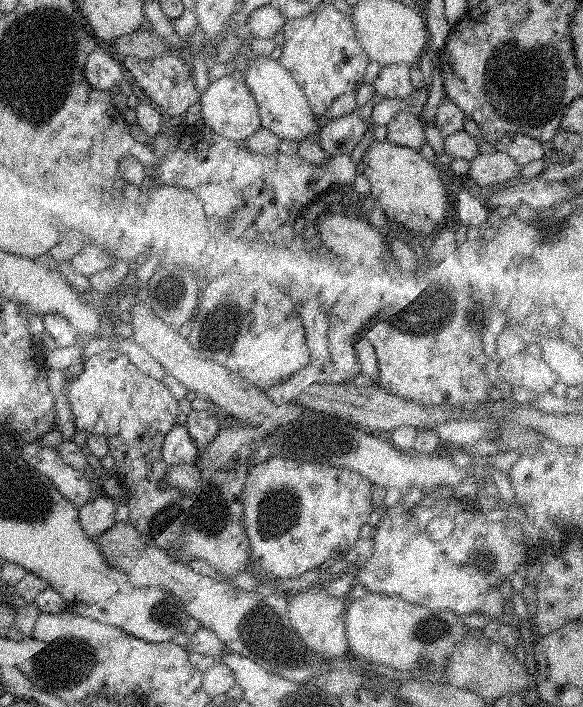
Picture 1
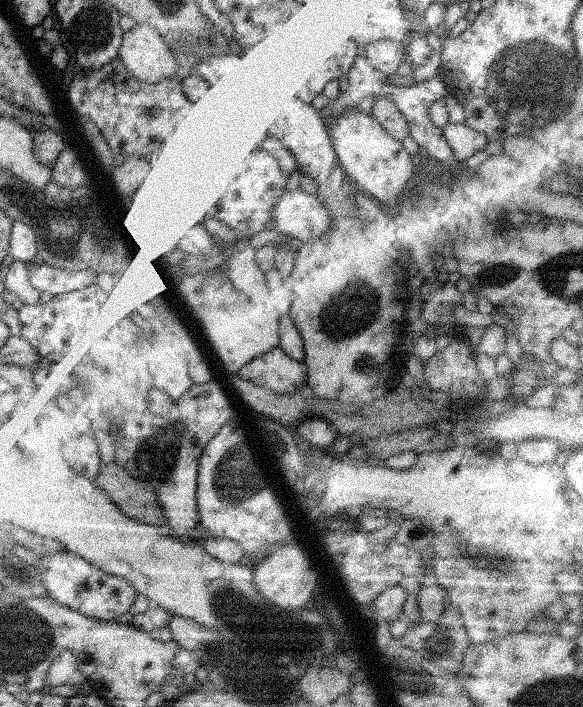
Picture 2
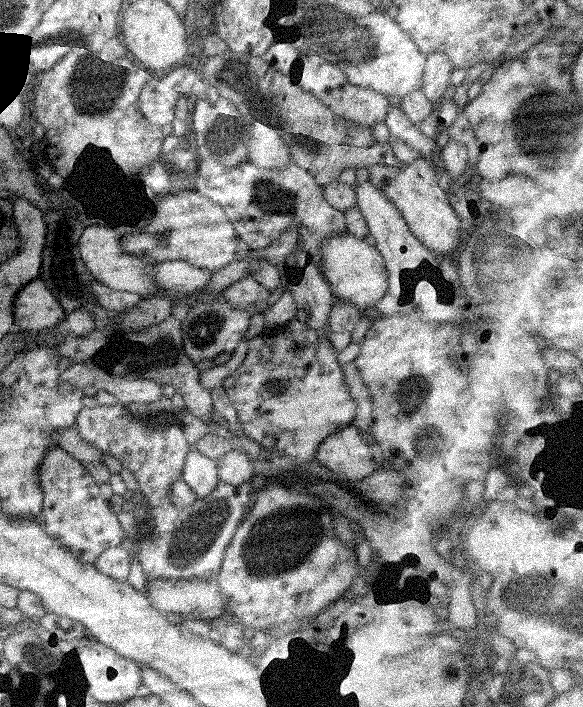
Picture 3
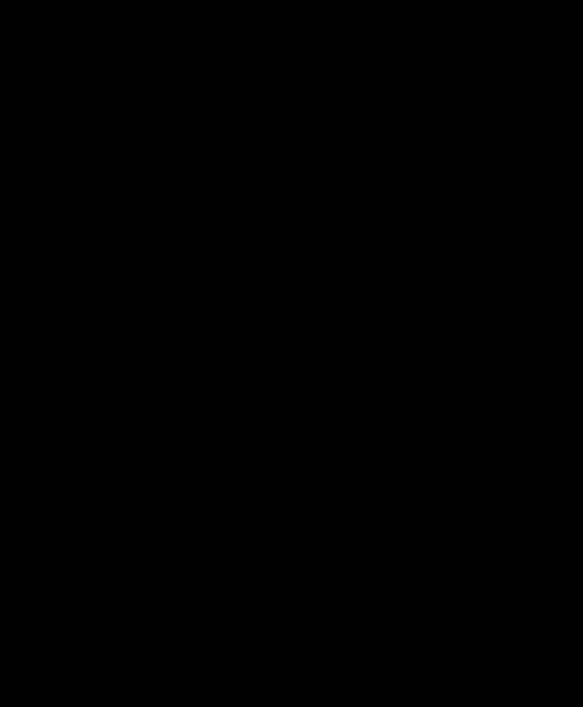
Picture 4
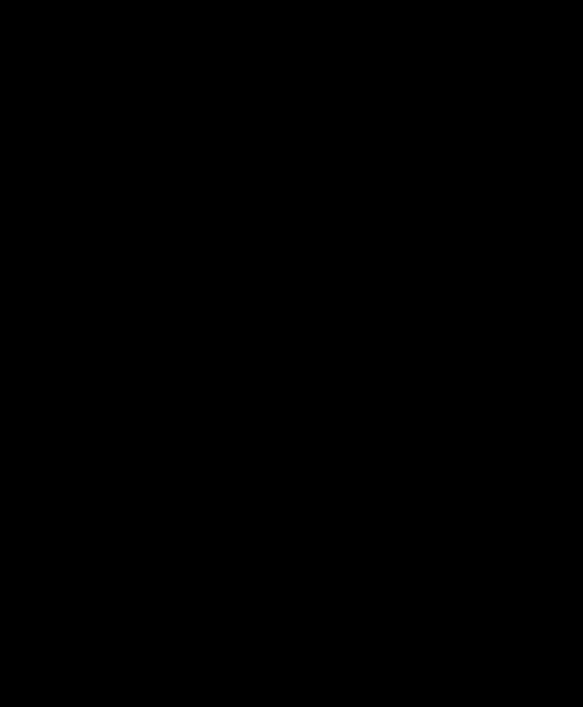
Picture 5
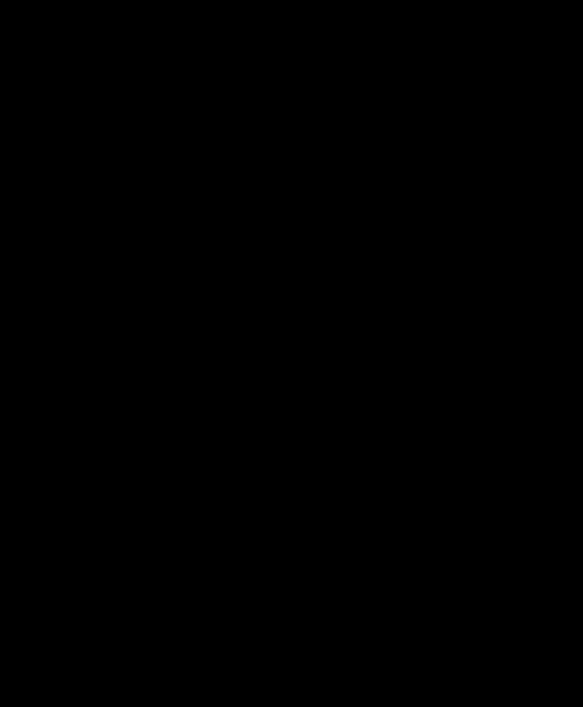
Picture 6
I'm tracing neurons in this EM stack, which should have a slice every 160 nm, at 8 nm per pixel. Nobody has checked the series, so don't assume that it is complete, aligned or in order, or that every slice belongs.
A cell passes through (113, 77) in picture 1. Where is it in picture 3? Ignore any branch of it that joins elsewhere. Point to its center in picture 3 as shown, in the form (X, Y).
(159, 101)

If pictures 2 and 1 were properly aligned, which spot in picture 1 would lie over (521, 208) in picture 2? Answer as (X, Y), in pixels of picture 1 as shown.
(549, 196)

